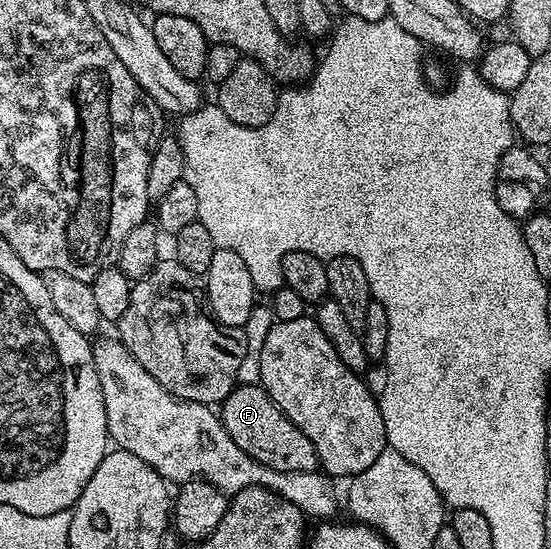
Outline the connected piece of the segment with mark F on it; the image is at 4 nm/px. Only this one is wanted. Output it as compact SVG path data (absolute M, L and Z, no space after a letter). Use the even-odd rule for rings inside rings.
M259 383L241 384L233 388L228 397L222 401L218 415L226 426L226 434L234 438L241 450L246 450L250 458L254 458L262 466L270 466L274 470L310 470L317 471L320 459L316 453L314 442L298 430L286 418L280 407L268 397Z

